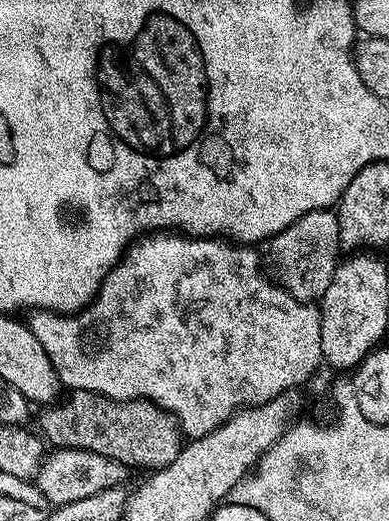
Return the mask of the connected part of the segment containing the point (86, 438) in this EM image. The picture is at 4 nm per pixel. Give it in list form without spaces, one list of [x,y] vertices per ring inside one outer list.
[[[80,390],[67,396],[42,411],[45,413],[41,416],[40,431],[50,445],[54,444],[54,449],[87,450],[124,464],[129,470],[166,468],[168,464],[175,462],[175,458],[181,452],[181,425],[173,413],[168,412],[166,408],[160,408],[158,404],[138,399],[112,400],[94,392]]]

